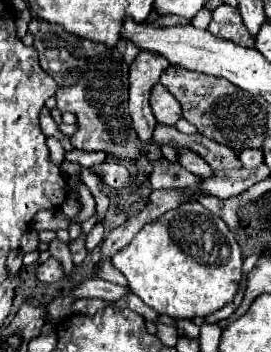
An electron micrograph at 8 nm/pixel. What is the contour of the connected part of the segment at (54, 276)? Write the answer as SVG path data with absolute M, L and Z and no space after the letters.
M48 258L44 264L38 266L36 270L36 276L40 282L58 282L64 278L64 272L62 272L62 264L58 264L58 260L54 258Z

